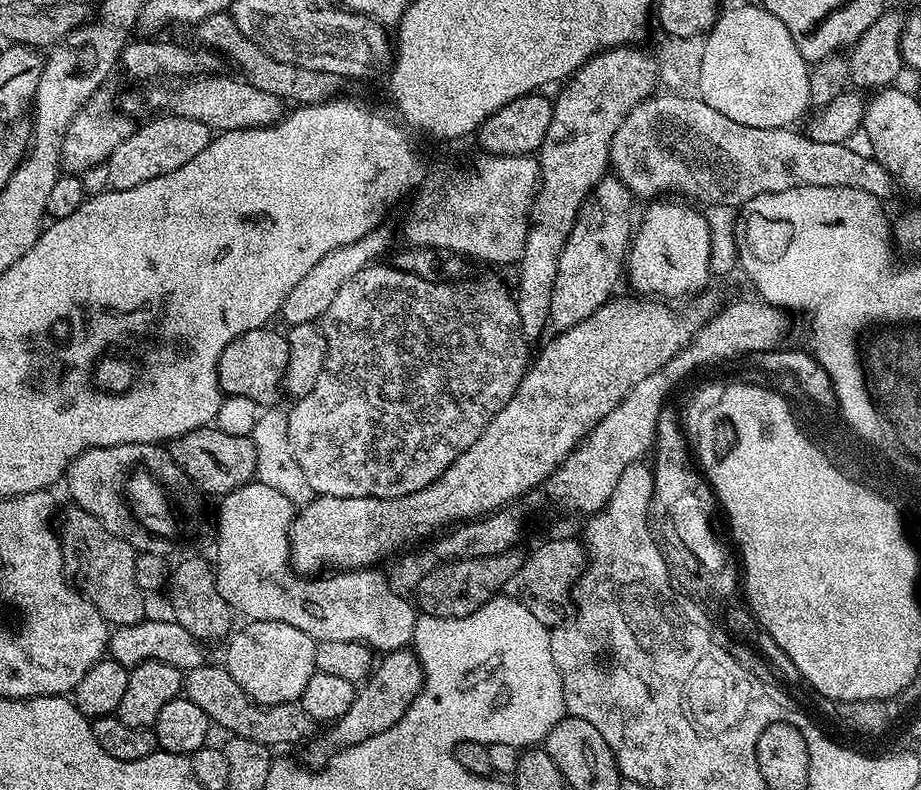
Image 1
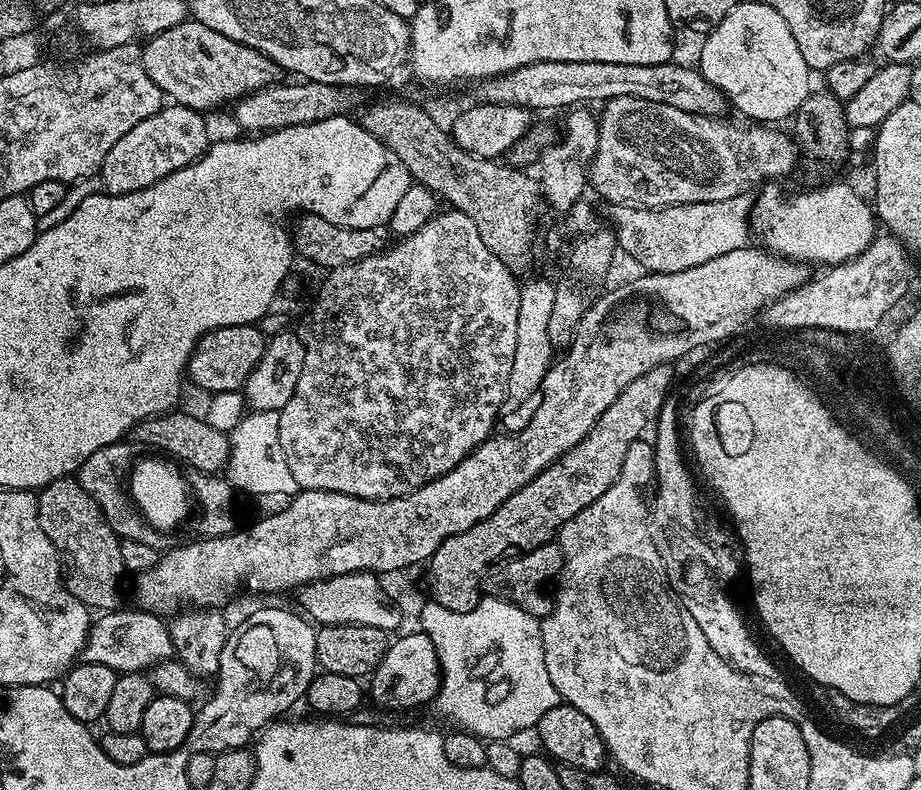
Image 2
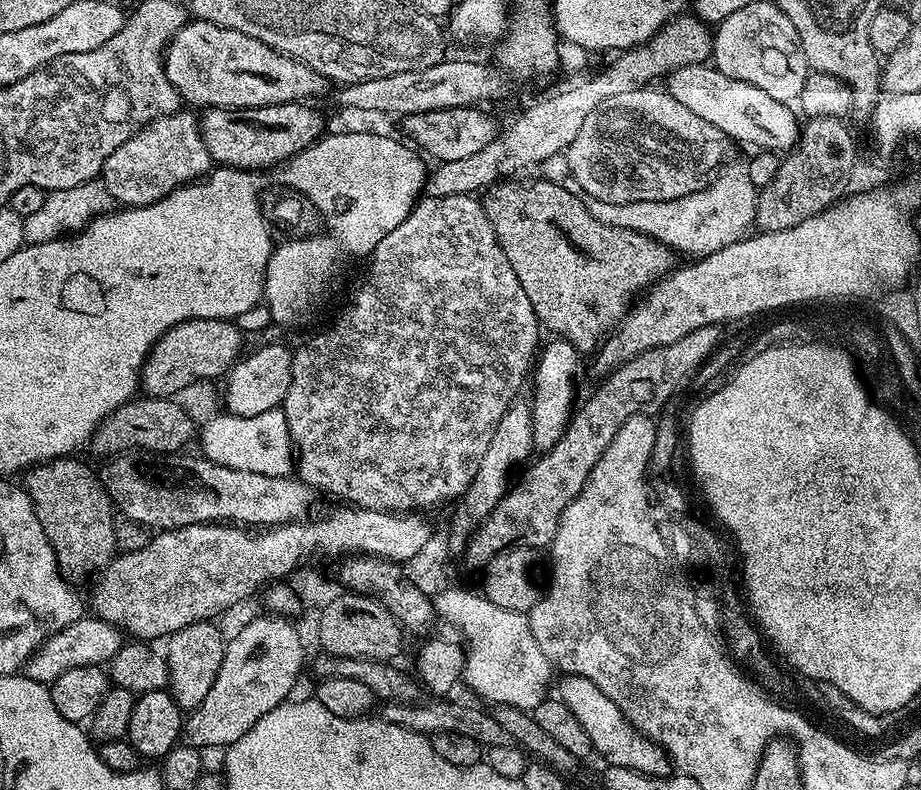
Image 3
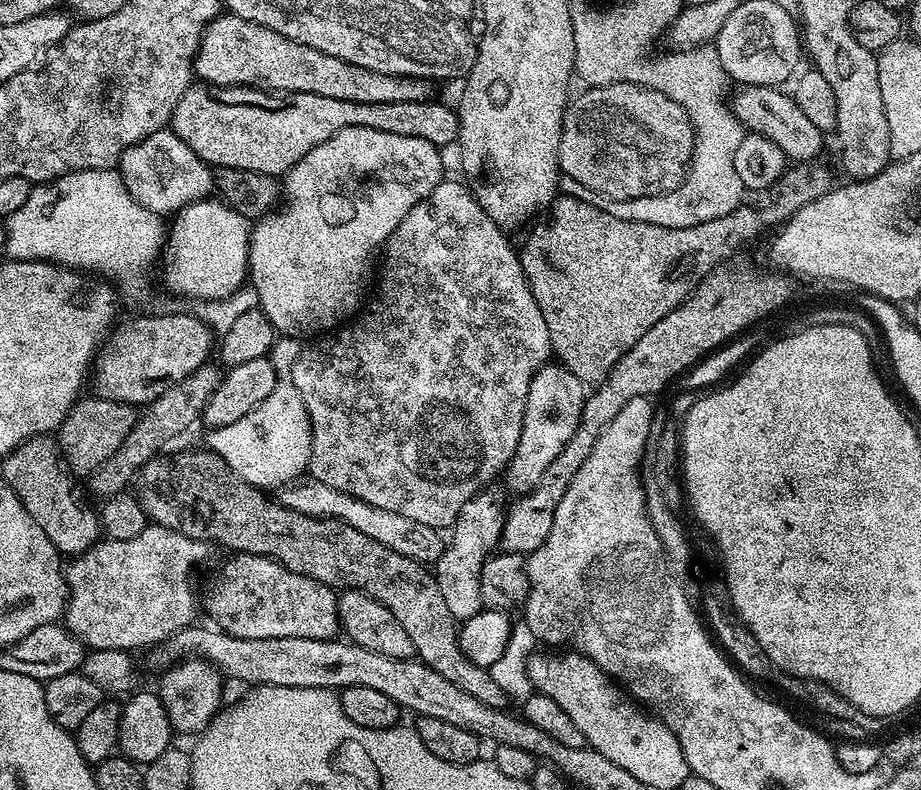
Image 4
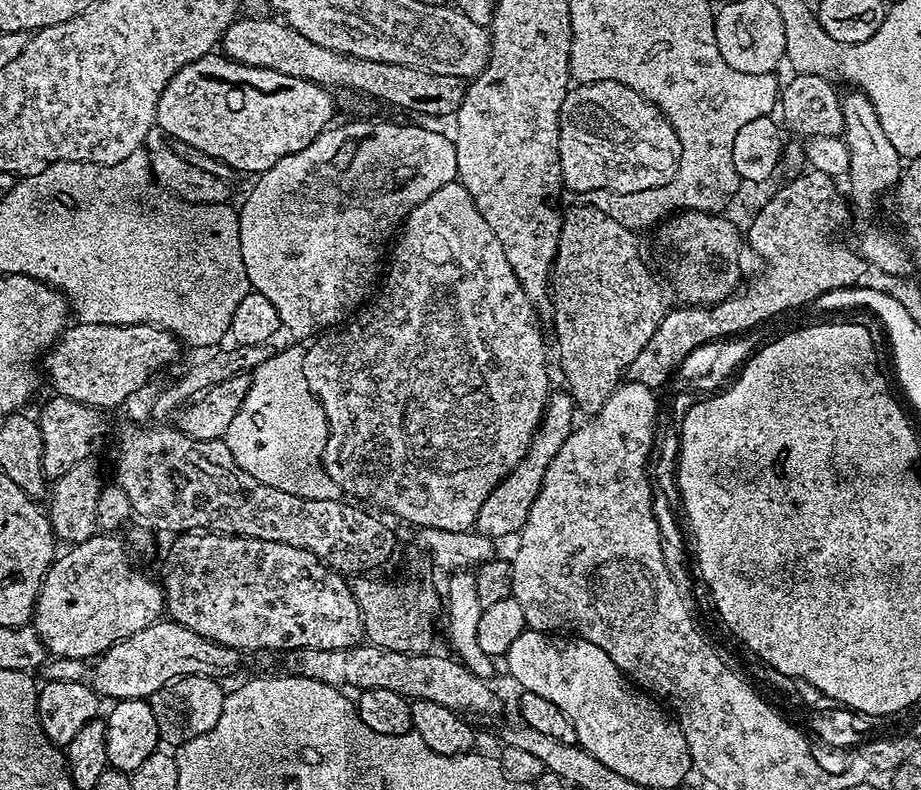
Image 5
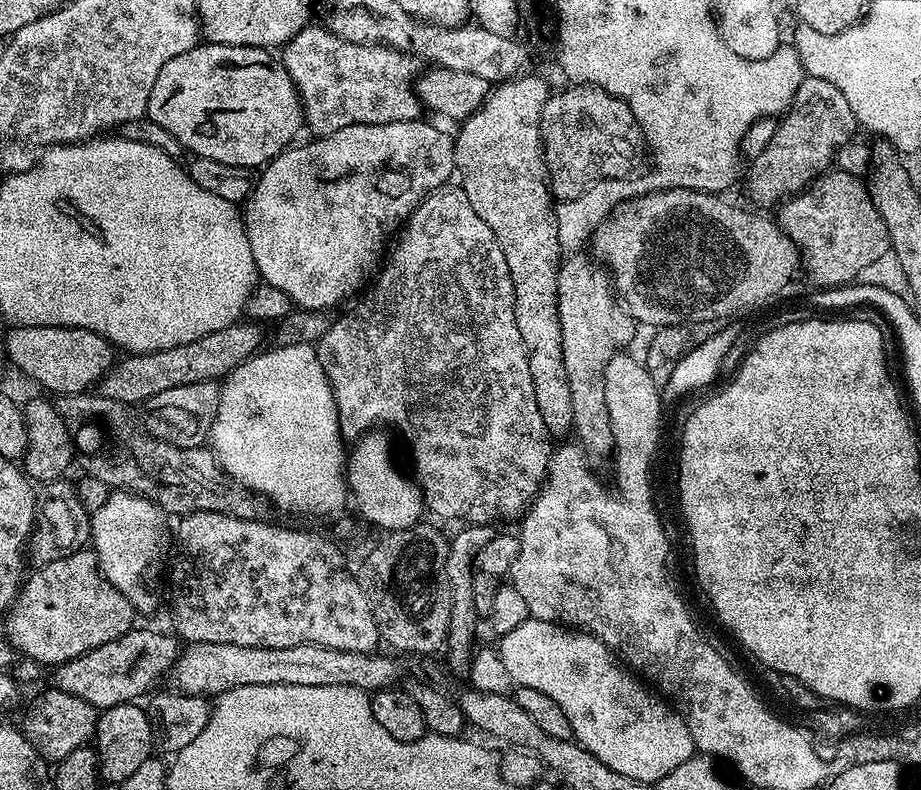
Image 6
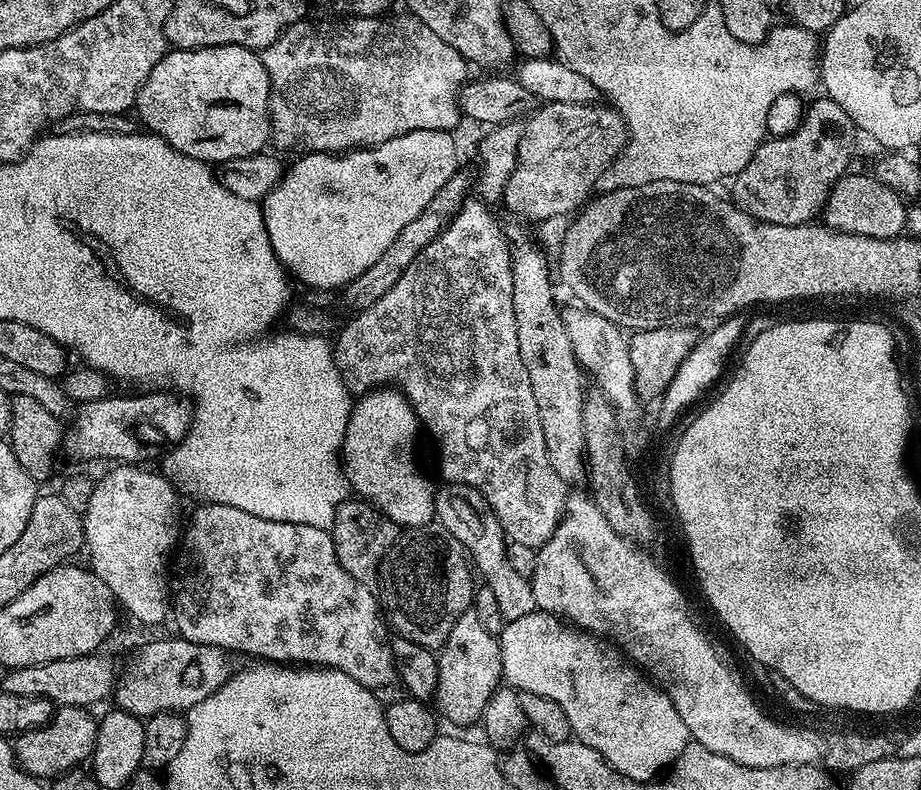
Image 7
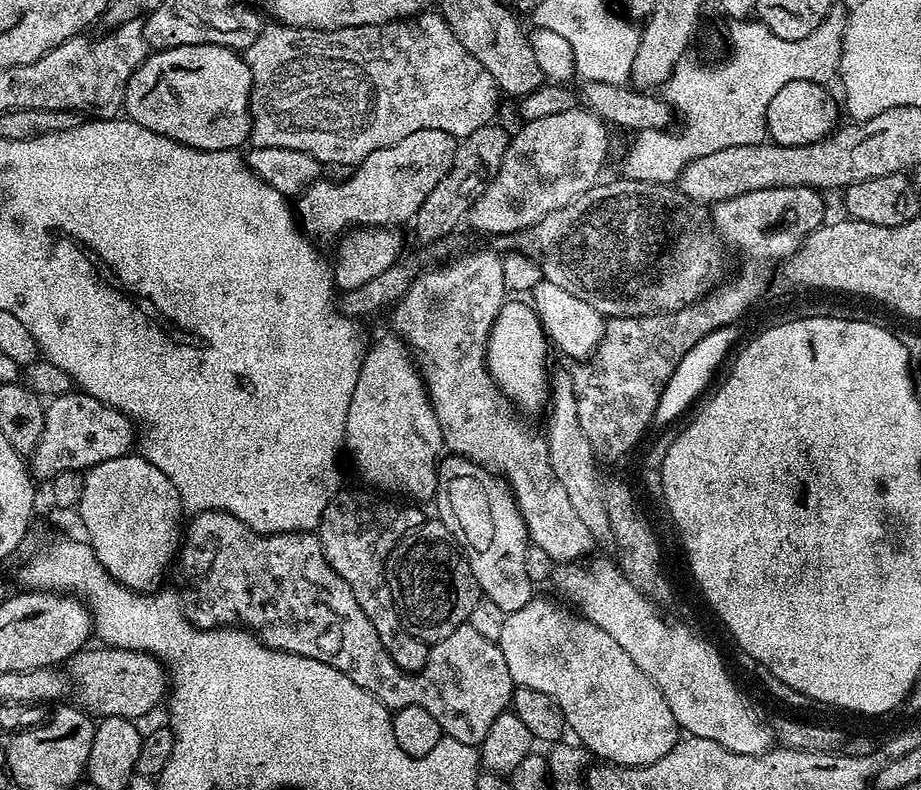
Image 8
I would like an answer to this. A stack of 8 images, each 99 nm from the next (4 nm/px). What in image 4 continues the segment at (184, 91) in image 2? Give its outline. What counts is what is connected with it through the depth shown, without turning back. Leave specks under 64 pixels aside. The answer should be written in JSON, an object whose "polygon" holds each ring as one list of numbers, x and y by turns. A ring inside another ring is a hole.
{"polygon":[[229,12,217,16,208,24,199,44,193,71,203,83,220,87,259,88,277,94,312,93,342,101,362,102,363,105,426,101,434,94,433,85,423,78,398,77,365,70]]}

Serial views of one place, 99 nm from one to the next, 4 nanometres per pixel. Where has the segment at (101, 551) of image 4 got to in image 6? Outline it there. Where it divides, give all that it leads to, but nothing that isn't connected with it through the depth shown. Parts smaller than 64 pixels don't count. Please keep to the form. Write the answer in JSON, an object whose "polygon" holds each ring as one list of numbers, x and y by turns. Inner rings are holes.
{"polygon":[[95,551,75,552,66,558,58,558,58,562,39,565,35,571,33,576,31,573,25,579,15,602,7,609,8,621,3,621,2,624,9,642,21,657,36,660,43,666,64,664,70,658,78,658,98,646,106,646,106,642,114,642,114,638,122,638,122,634,132,631,132,619,137,619,138,613,123,594,100,573]]}

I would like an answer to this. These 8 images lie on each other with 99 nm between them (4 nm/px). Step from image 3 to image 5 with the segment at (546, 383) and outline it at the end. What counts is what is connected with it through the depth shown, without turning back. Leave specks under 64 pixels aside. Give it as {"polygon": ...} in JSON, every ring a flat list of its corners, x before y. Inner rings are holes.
{"polygon":[[553,391,549,395,548,402,544,405,544,417,532,436,530,450,526,450,526,458,522,458,522,462,518,462,512,473,502,482,498,482,494,490,490,490,486,502,482,502,482,510,478,510,475,531,493,538,515,537,519,533,526,518,530,518,530,506,534,506,534,498,538,498,538,490,542,490,542,482,546,478,550,462,554,462,554,454,562,450,562,442,566,442,566,438,572,433,572,419,575,416,578,416,578,409,567,391]]}

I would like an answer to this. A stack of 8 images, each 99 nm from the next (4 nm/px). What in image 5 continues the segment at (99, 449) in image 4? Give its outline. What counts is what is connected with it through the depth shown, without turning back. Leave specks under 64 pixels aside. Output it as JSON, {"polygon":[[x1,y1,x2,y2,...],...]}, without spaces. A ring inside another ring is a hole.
{"polygon":[[49,395,49,400,40,408,38,423,42,430,42,470,49,481,57,480,77,462,89,459,92,452,104,440,108,428,104,425,105,413,88,404,74,402,65,396]]}

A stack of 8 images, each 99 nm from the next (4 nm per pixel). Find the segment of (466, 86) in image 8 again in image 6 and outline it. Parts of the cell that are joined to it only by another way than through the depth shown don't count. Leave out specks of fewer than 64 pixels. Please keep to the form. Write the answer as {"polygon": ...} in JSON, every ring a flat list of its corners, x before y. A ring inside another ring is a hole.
{"polygon":[[309,26,303,28,290,43,283,45,282,63,284,69,288,72,290,78,296,87,296,93,300,95,300,103,304,106,304,123,307,131,312,131,317,137,326,137,332,135,338,130,342,130,346,126,358,126,359,124,389,124,390,122,410,122,411,120,421,119,422,105,419,97,416,95,414,81,418,76,413,57,406,52,400,52,396,48,388,48,385,44,359,44,352,42,346,38,342,38,338,34,334,34,327,26]]}

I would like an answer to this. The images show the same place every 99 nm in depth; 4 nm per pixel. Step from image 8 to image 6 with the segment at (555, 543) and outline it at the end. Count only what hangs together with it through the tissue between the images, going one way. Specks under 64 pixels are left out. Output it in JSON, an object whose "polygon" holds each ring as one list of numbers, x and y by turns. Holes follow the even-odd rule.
{"polygon":[[445,186,421,200,420,205,403,225,402,233,404,232,404,241,397,246,387,257,386,263,379,269,378,275,375,277,376,285,372,288,372,293,357,306,353,312,348,312,345,316,337,315,332,321,330,330,326,330,326,334,315,345,318,358,322,362,322,366,328,375,328,381,332,387,332,393,336,399,336,409,338,410,338,418,340,419,340,435,345,441,355,442,364,435,365,432,373,431,377,426,388,426,384,424,393,424,398,431,404,435,406,443,412,447,412,464,416,467,416,476,414,475,415,483,418,485,421,492,424,493,424,506,429,513,433,512,436,516,441,516,444,520,464,520,469,525,487,524,496,522,499,516,517,516,523,517,530,507,530,502,536,499,541,488,544,487,544,482,548,478,548,462,552,458,554,451,553,445,548,445,550,433,546,422,542,422,542,410,538,410,538,402,534,394,534,378,530,376,530,362,526,358,526,346,522,340,522,330,518,328,518,318,516,317,516,299,514,298,514,282,510,278,510,266,506,266,506,254,502,254,502,246,498,246,498,238,494,234,494,230,490,230,490,226,486,226,486,222,482,222,482,218,478,218,478,213,474,211,474,206,470,202,470,198,466,198,464,189,459,186]]}

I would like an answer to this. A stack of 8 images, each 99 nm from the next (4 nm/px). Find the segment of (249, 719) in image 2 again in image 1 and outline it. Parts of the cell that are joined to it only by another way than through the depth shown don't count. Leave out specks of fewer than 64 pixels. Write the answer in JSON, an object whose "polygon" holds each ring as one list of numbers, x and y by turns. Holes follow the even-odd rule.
{"polygon":[[253,620,243,626,245,628,241,632,233,631,227,641,226,667,234,681,258,704,299,701,302,690,306,690,306,682,310,682,312,675,317,672,317,641,286,622]]}

